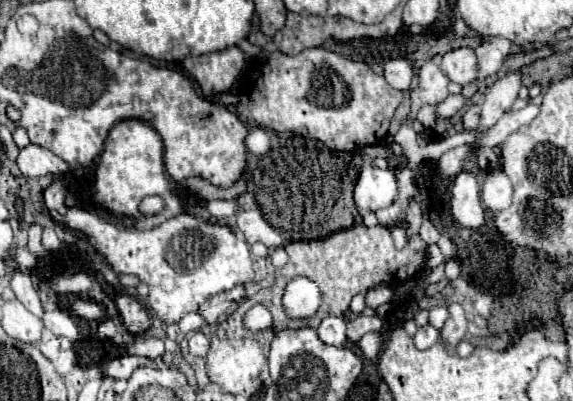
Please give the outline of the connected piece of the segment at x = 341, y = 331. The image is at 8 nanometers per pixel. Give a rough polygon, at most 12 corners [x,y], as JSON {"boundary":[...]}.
{"boundary":[[328,316],[316,332],[324,344],[346,342],[346,320]]}

